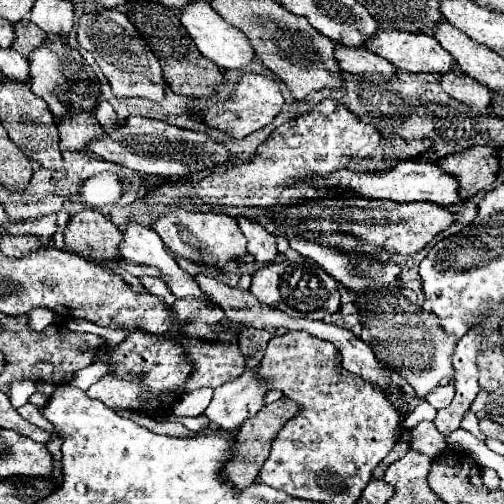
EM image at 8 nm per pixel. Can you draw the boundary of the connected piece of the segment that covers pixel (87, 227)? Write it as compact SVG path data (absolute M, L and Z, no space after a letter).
M85 207L73 215L63 229L67 247L85 259L93 259L107 267L111 261L121 257L119 243L123 239L121 231L113 225L109 217L101 211Z

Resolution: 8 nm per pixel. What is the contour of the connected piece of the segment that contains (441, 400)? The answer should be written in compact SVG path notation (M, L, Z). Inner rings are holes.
M451 383L445 385L445 387L437 385L427 397L423 397L423 401L427 401L429 405L433 405L435 409L443 409L443 407L447 407L453 401L453 395L455 395L455 389L453 389Z

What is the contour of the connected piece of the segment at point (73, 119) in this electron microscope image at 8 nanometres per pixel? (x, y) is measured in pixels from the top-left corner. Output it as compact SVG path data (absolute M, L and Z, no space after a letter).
M67 115L67 119L55 119L57 129L59 129L59 139L61 147L69 151L85 151L87 143L91 139L103 137L103 127L99 125L87 125L85 119L95 119L95 115Z

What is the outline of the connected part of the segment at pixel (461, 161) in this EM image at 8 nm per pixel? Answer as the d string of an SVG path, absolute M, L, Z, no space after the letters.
M473 145L463 153L447 155L437 165L459 181L461 197L469 199L495 183L499 173L499 155L497 147Z

